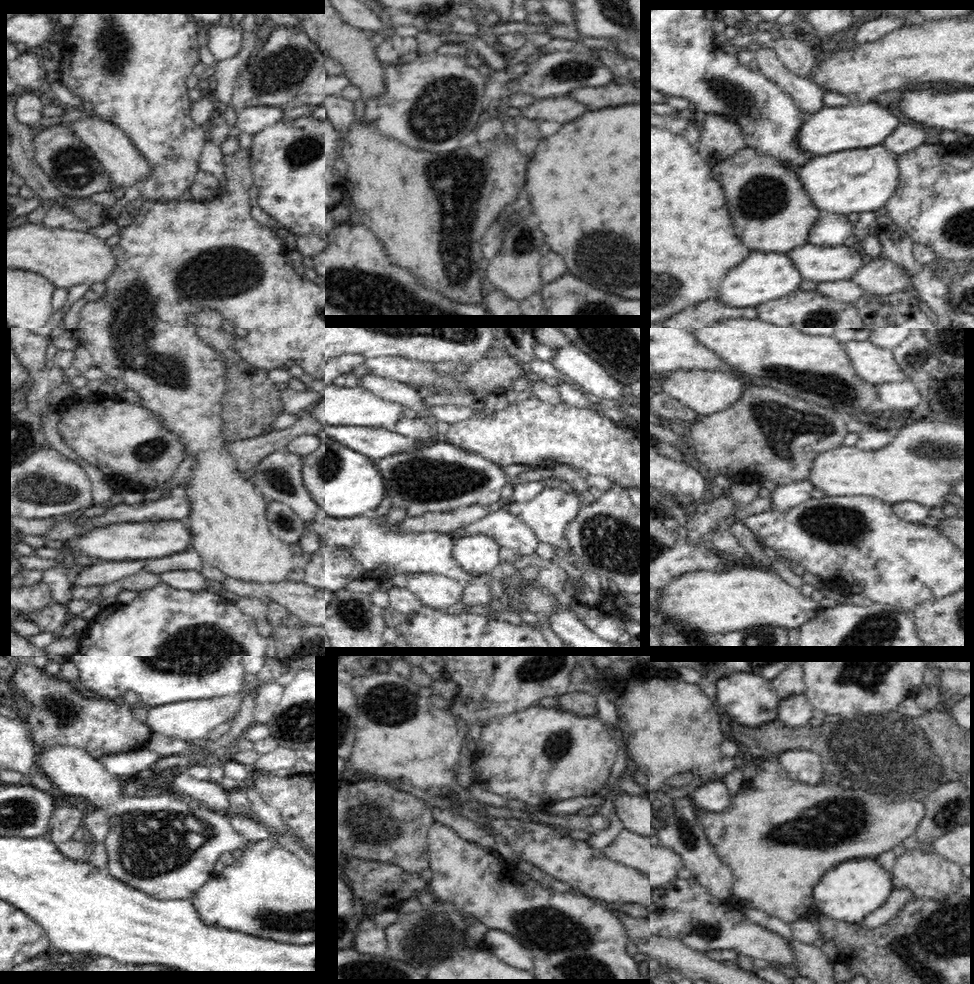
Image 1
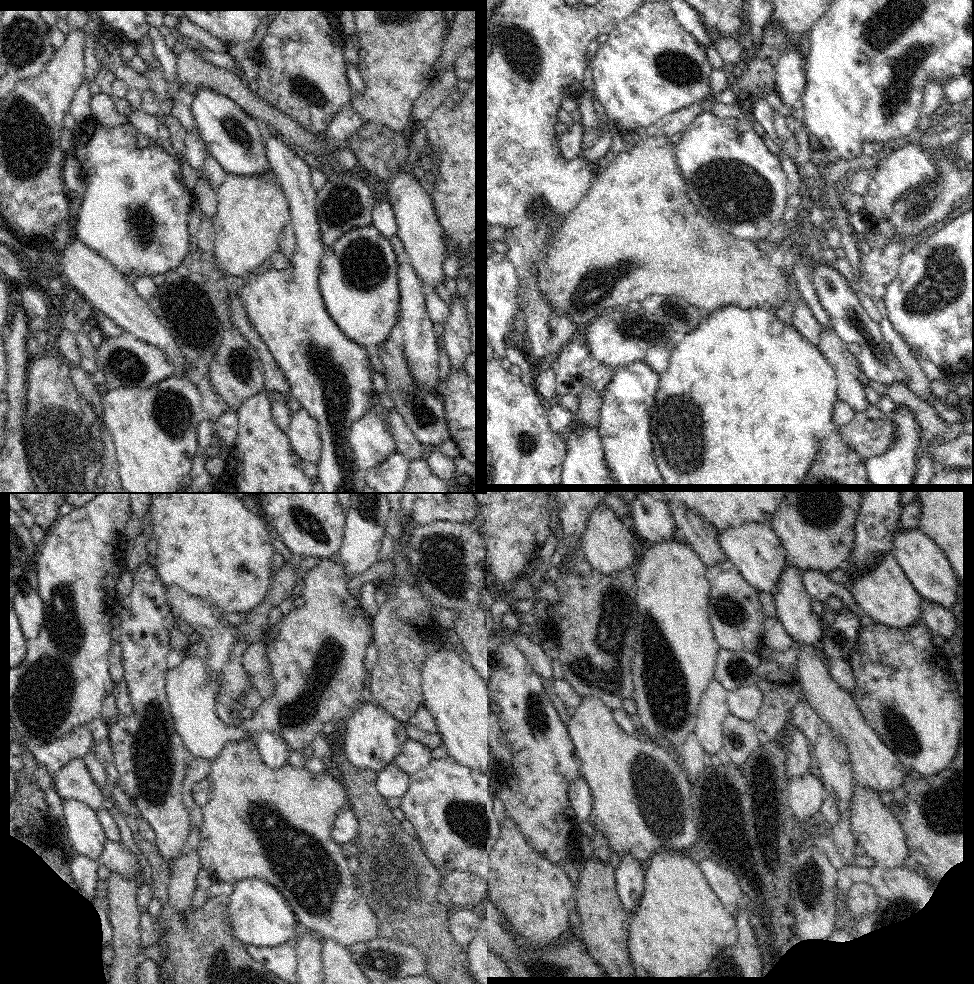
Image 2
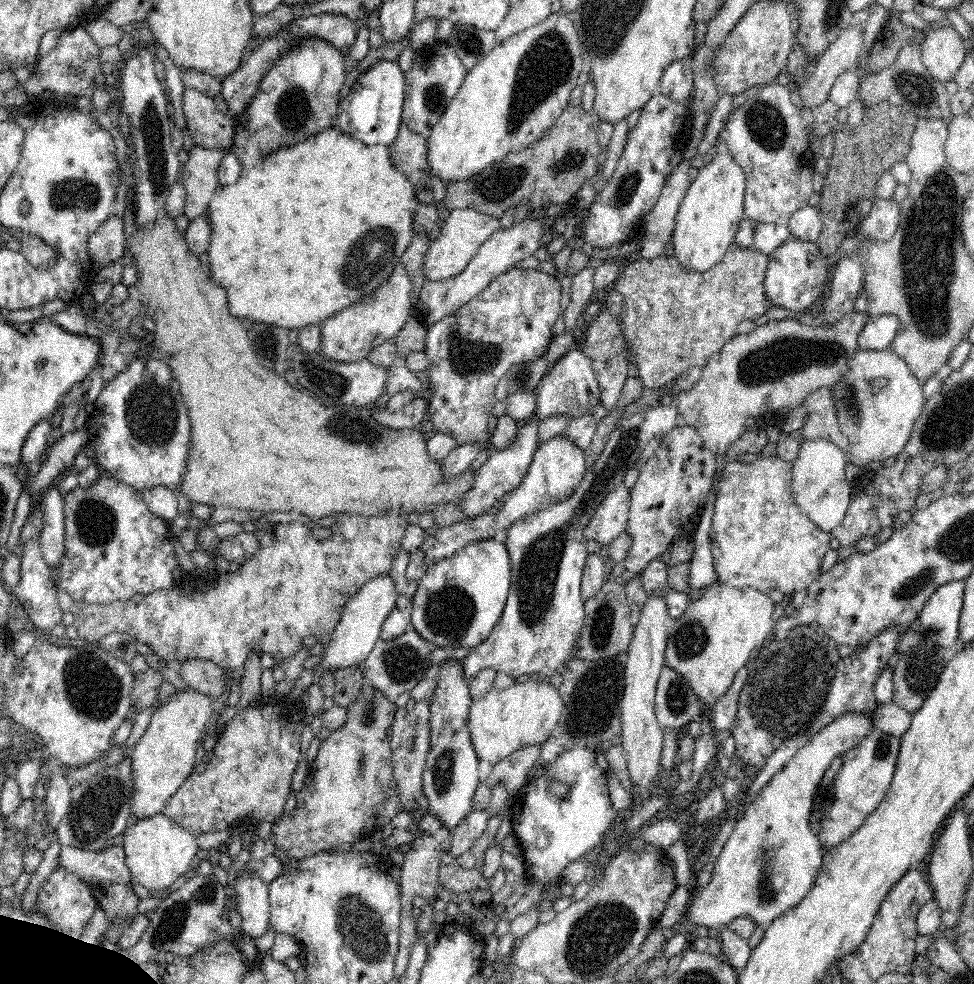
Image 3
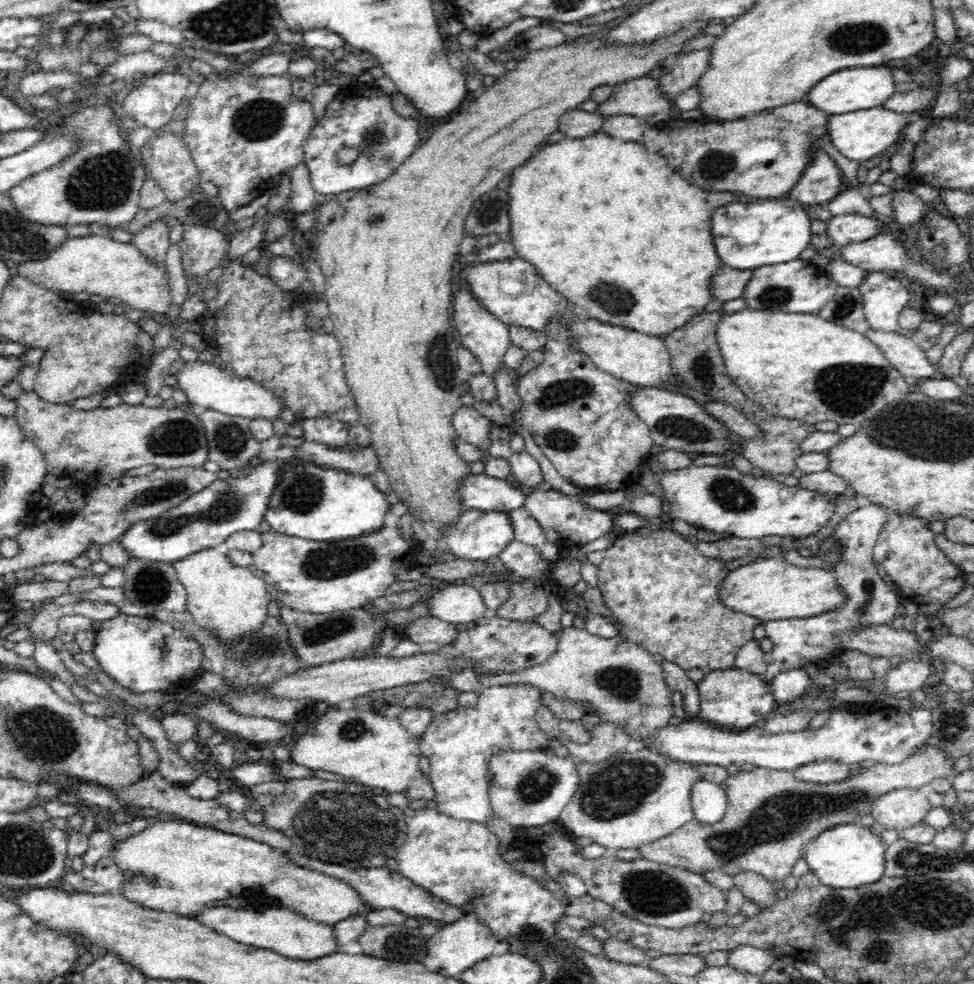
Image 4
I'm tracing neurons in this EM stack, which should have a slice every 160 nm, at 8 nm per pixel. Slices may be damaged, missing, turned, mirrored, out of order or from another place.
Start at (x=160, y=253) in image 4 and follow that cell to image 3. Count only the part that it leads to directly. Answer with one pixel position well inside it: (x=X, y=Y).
(x=204, y=676)

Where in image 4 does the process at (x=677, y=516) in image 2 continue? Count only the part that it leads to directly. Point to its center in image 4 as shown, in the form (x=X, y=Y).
(x=727, y=284)

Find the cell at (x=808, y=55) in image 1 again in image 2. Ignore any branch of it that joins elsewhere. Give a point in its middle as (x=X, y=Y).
(x=962, y=455)

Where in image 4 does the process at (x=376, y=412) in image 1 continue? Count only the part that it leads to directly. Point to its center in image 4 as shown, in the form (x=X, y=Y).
(x=215, y=388)

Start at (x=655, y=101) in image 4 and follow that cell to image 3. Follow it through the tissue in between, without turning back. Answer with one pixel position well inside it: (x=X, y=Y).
(x=198, y=175)

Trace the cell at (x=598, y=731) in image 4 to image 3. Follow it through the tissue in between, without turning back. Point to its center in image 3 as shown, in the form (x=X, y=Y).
(x=821, y=423)

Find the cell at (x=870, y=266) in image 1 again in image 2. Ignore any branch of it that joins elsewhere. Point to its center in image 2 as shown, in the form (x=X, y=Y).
(x=874, y=768)

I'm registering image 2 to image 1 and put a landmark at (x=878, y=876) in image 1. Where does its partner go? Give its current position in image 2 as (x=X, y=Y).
(x=279, y=923)

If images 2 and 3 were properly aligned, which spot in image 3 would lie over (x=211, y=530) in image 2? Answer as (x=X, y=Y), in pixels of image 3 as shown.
(x=758, y=538)

